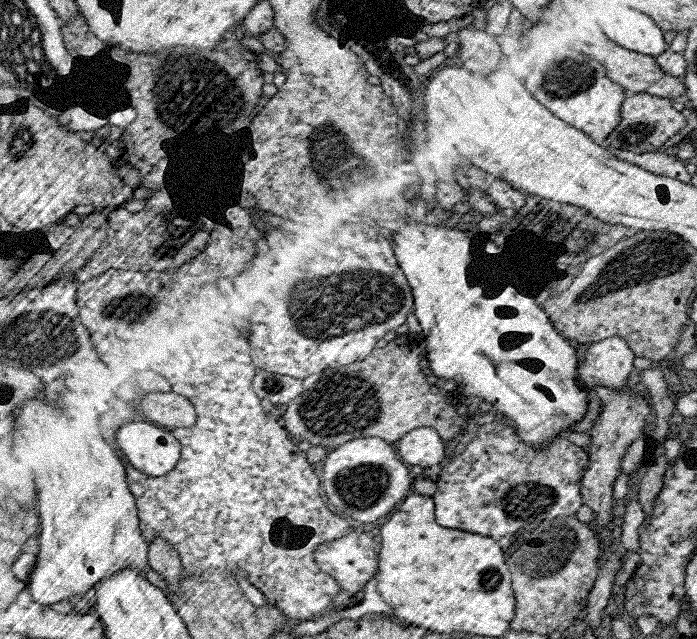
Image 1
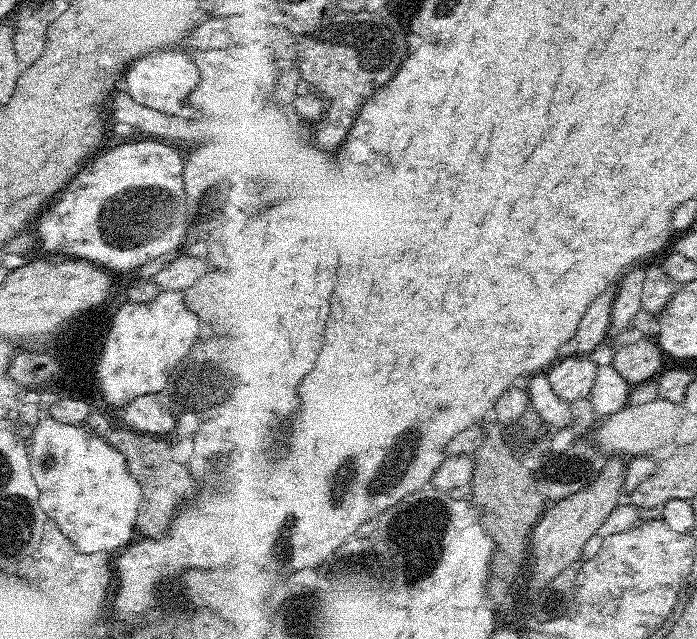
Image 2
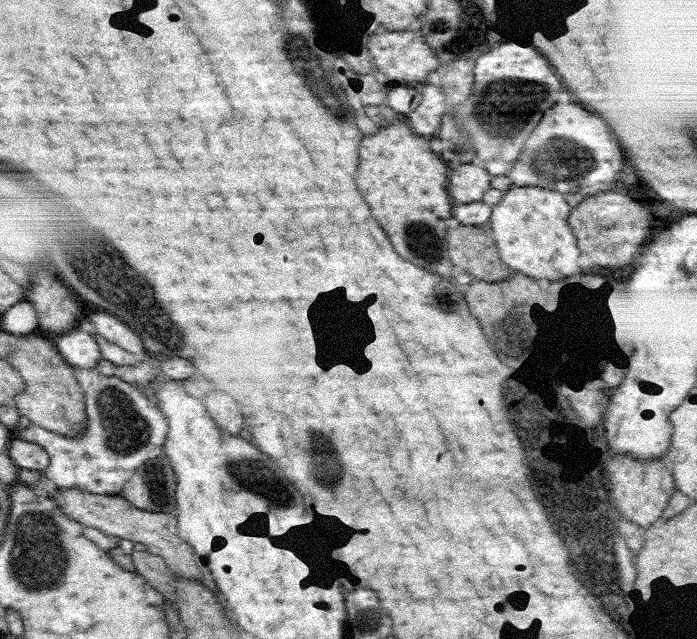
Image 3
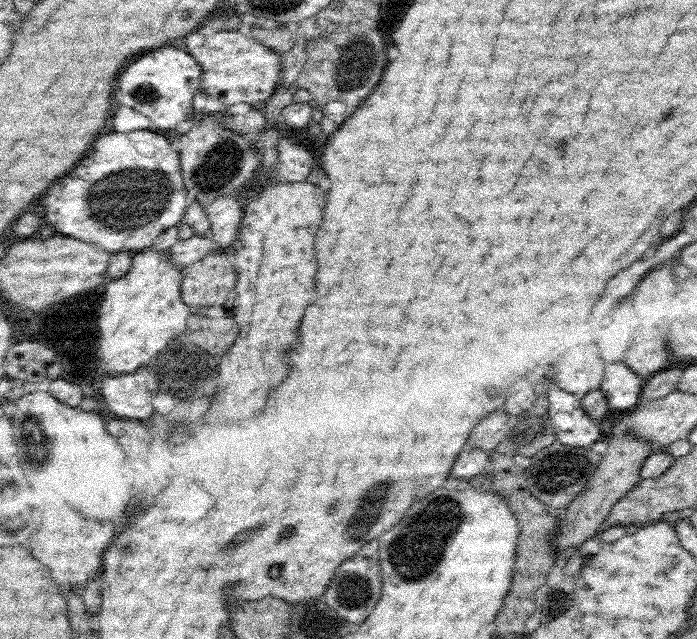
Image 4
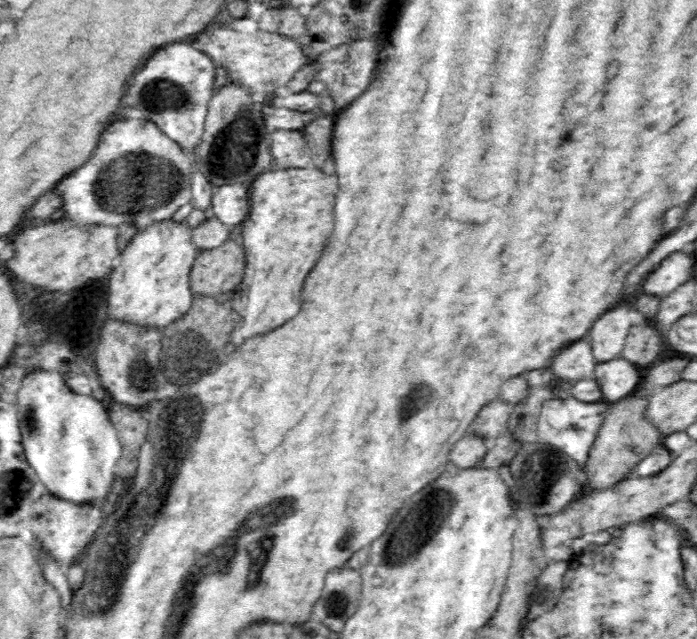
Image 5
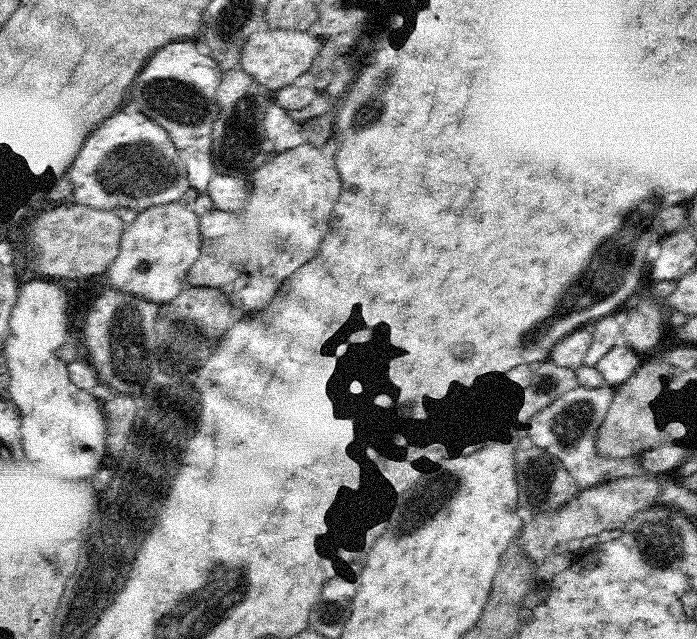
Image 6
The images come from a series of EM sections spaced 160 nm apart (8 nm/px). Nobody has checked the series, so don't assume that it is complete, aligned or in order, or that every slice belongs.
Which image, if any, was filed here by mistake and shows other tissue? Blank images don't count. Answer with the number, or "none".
1

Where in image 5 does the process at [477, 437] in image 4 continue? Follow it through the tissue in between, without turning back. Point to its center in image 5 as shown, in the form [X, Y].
[491, 422]

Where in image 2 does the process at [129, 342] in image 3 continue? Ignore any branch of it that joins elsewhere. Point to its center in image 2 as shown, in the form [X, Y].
[574, 376]

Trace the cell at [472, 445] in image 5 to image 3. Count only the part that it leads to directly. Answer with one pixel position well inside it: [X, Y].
[227, 414]

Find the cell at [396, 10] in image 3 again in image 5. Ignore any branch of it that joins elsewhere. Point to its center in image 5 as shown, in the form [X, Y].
[288, 20]

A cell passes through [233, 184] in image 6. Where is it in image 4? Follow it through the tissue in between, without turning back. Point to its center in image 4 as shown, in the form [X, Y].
[225, 213]

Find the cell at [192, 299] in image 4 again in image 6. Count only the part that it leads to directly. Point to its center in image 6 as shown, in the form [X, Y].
[223, 257]

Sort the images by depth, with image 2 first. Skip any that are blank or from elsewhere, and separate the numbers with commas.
2, 4, 5, 6, 3

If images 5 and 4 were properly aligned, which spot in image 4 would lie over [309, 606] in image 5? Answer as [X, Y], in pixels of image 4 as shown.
[317, 603]

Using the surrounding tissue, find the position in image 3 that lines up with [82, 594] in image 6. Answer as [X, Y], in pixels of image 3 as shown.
[614, 594]

